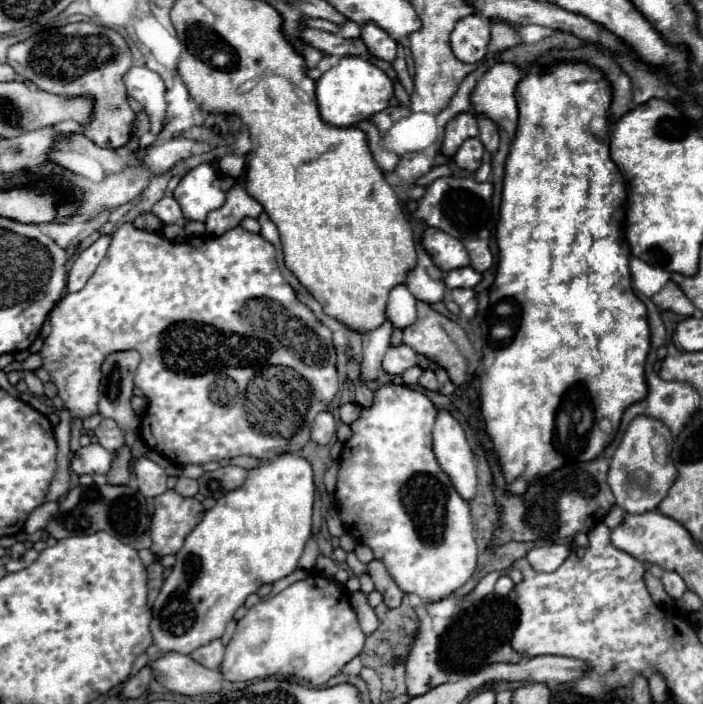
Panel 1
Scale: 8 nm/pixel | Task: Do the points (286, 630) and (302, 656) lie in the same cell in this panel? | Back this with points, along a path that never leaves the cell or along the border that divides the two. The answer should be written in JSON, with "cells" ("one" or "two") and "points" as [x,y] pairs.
{"cells":"one","points":[[295,643]]}

